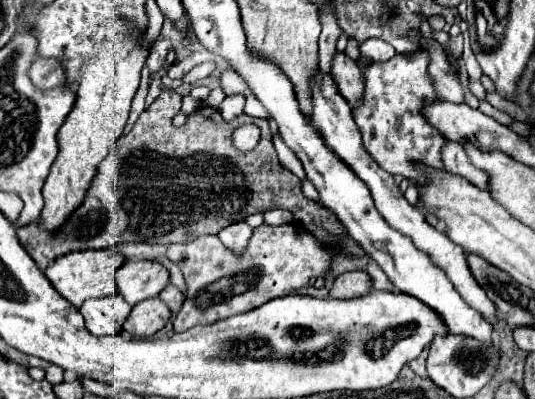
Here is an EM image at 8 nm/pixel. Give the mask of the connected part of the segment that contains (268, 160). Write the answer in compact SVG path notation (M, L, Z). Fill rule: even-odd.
M164 91L138 117L132 131L128 135L122 135L108 151L108 155L100 161L82 205L76 211L72 211L72 215L66 219L62 227L58 227L56 231L46 231L42 229L40 221L34 221L30 225L16 229L18 241L28 251L28 255L36 261L38 269L46 269L48 263L52 263L56 257L64 253L84 251L84 249L108 249L118 243L138 243L138 241L162 243L162 245L188 243L198 239L200 235L208 235L208 233L216 235L226 225L244 221L246 215L264 213L268 209L288 209L294 215L294 221L306 227L308 231L312 231L316 239L322 239L324 245L334 245L338 241L338 237L344 233L342 223L328 207L304 197L300 179L292 171L280 165L270 139L270 129L266 119L254 119L242 113L234 121L226 123L216 109L202 105L196 113L192 113L192 117L182 127L174 127L172 117L180 111L180 101L182 99L176 91ZM244 123L256 123L262 129L262 139L258 147L248 153L240 153L238 149L234 149L230 139L232 131Z

